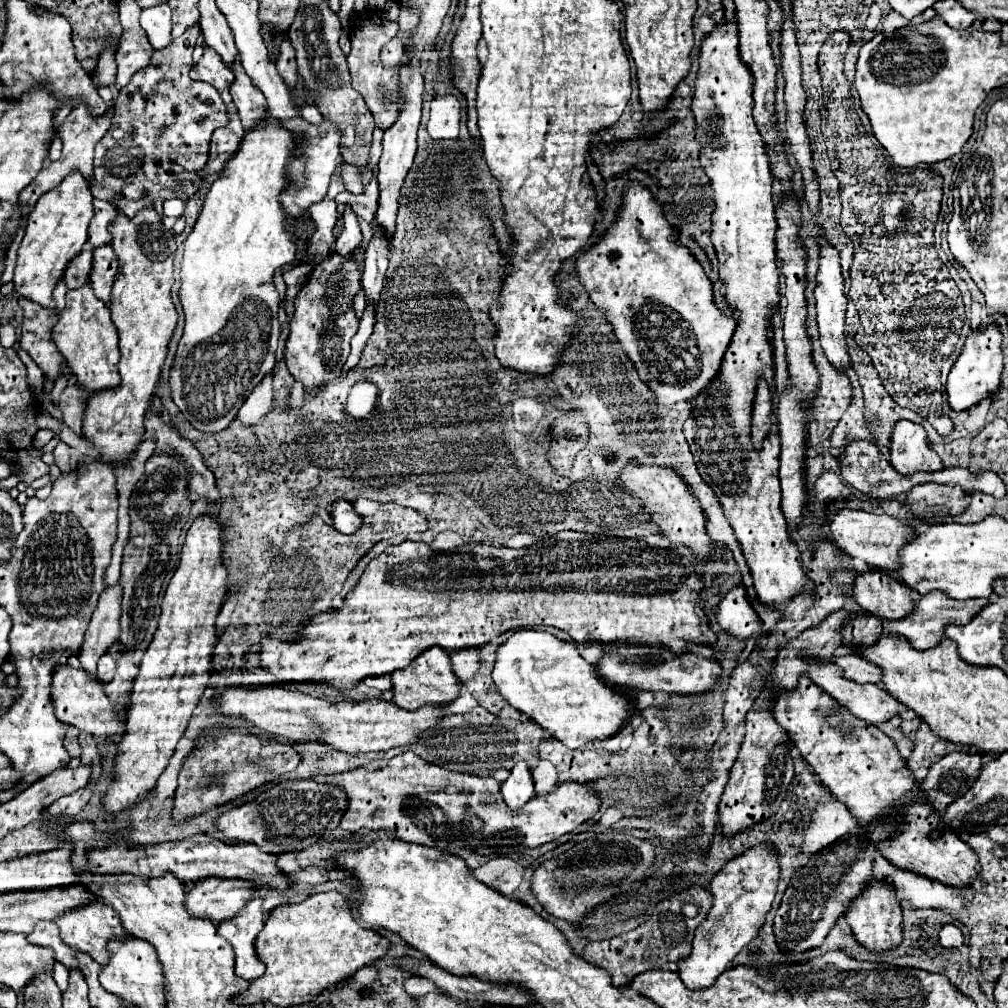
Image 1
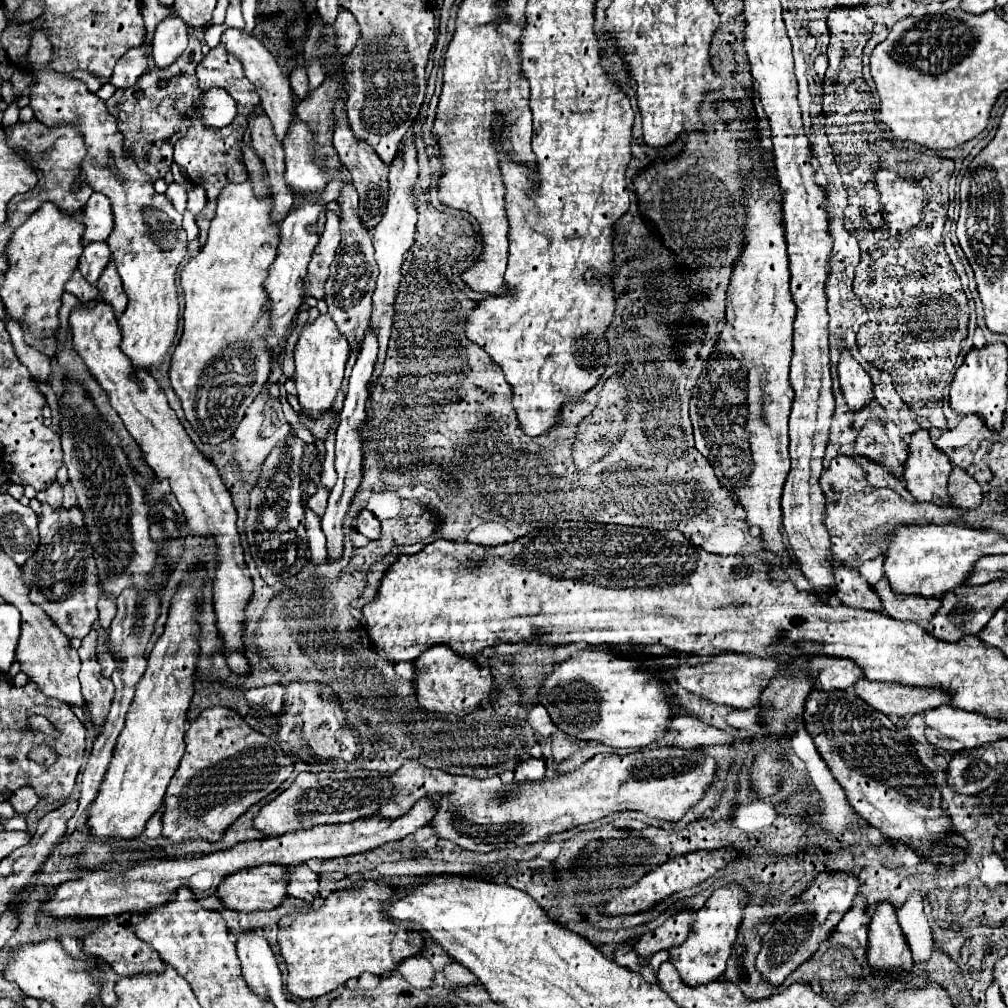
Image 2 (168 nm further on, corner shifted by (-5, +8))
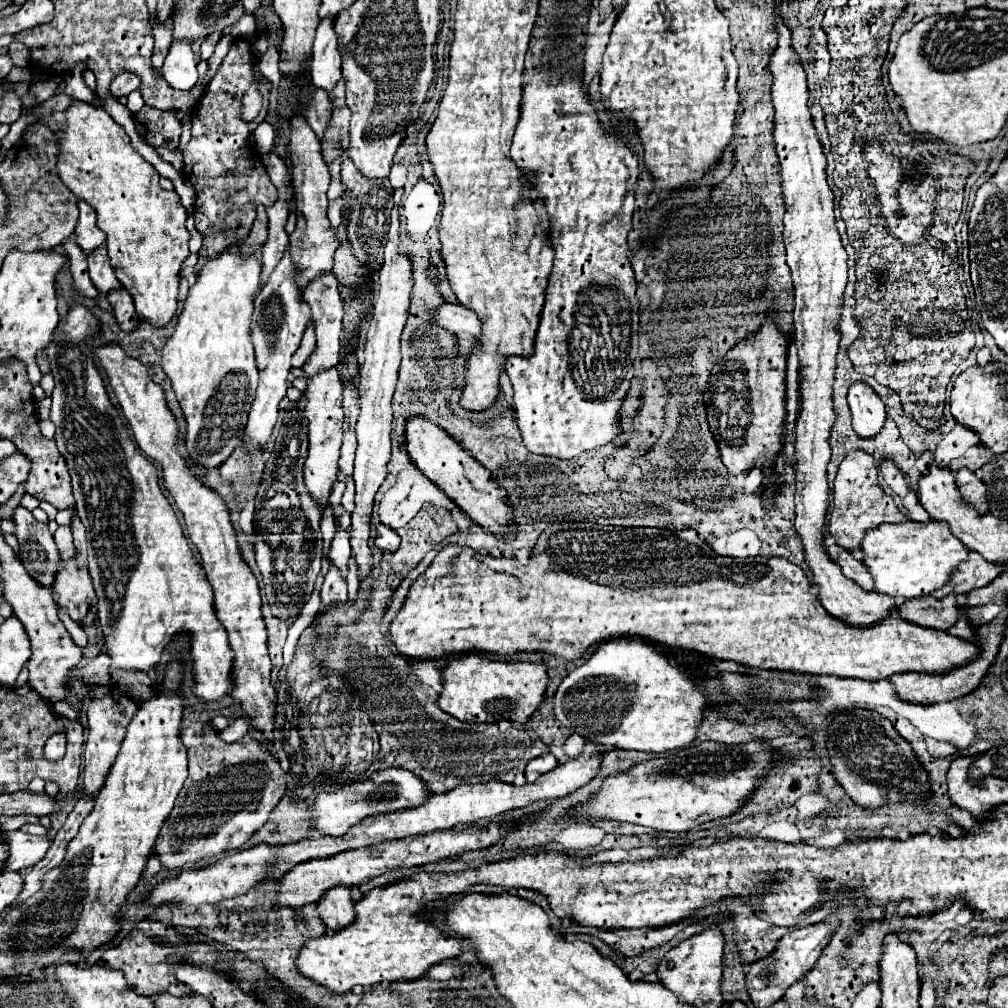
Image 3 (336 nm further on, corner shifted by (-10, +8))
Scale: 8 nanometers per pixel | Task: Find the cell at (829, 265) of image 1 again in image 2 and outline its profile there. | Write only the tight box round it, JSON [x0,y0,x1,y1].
[839,348,871,410]

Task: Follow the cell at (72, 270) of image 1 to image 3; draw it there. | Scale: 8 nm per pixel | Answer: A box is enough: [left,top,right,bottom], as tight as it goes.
[88,246,122,292]

